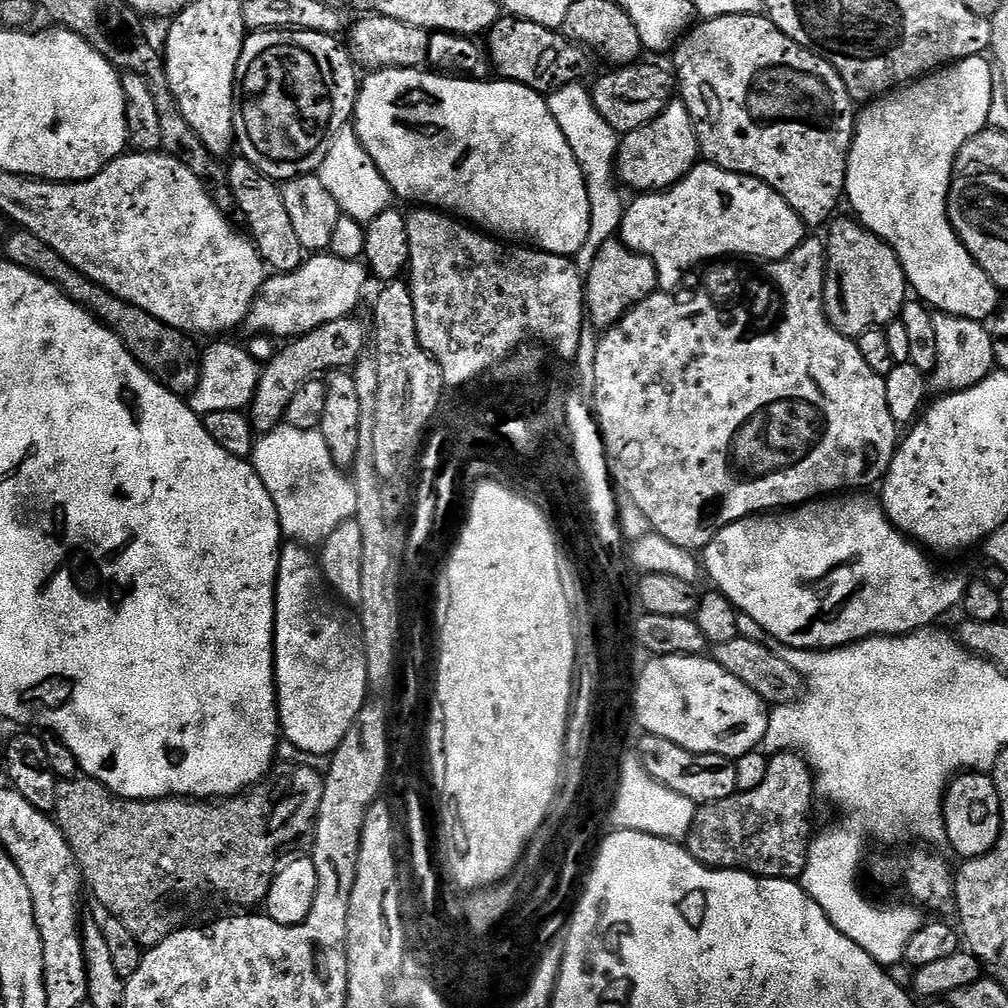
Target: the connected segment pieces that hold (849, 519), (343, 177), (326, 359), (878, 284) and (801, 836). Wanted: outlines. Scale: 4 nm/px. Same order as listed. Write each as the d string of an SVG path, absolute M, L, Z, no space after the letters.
M832 494L827 498L817 498L807 504L801 504L799 506L793 506L787 510L772 510L767 514L757 514L755 516L747 516L746 518L742 518L738 522L734 522L733 524L726 525L723 530L718 533L714 539L710 543L707 544L702 549L702 568L706 573L706 576L709 576L710 579L713 580L715 591L721 592L726 598L730 598L730 602L734 602L734 606L740 609L741 613L745 616L749 616L749 618L756 623L757 629L762 633L765 637L773 636L774 639L777 640L775 643L777 645L783 646L784 648L811 648L813 650L823 650L826 648L844 648L847 644L857 644L860 640L869 640L871 636L905 636L907 632L917 632L919 628L926 628L937 623L936 619L939 616L944 616L948 611L951 610L952 607L959 605L961 601L964 599L964 590L966 587L966 580L963 580L960 576L947 576L944 572L939 572L938 569L932 565L933 557L929 555L927 551L921 545L917 544L915 540L904 535L900 529L896 528L895 525L892 524L891 520L889 520L887 513L884 512L883 503L879 499L876 500L872 496L868 496L872 494Z
M355 127L343 128L338 138L334 138L334 146L330 154L326 154L318 169L318 175L322 186L326 186L330 194L334 194L334 202L338 202L340 211L345 216L367 222L378 218L378 214L382 214L382 210L386 210L393 203L392 187L388 185L386 178L382 178L378 166L360 144Z
M355 315L343 316L310 330L305 336L289 339L285 343L288 345L268 365L263 365L258 390L250 405L250 419L257 433L272 432L284 424L286 408L306 382L317 379L321 374L348 370L359 364L365 355L364 347L370 344L370 328L356 319Z
M855 219L839 220L827 229L828 273L824 279L824 309L828 321L843 336L858 338L866 330L884 328L897 319L904 311L910 289L900 259L886 241Z
M795 750L775 753L769 759L766 782L754 790L737 790L730 798L701 804L686 837L688 852L708 868L749 872L766 880L803 877L812 832L812 795L817 795L814 773Z

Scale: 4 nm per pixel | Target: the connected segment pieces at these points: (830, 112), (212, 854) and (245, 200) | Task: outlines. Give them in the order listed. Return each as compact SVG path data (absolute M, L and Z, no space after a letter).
M764 14L719 16L697 23L676 45L674 55L678 96L692 112L700 156L728 172L752 176L770 185L786 198L809 229L827 225L846 196L848 155L858 115L857 105L835 66L782 34Z
M299 762L293 763L293 768L288 764L279 768L280 765L251 790L219 802L195 798L127 800L91 778L60 780L54 819L72 847L80 875L105 908L103 911L117 916L141 948L147 950L181 927L184 912L180 903L191 896L217 892L230 903L241 904L244 910L255 909L252 908L255 904L263 905L281 867L280 855L303 844L311 845L322 806L324 776Z
M251 159L236 160L232 165L227 165L226 171L235 207L240 207L241 214L248 219L247 235L256 245L265 265L276 274L298 270L298 266L305 262L306 253L302 241L294 231L290 214L286 210L286 202L282 202L281 185L257 170Z

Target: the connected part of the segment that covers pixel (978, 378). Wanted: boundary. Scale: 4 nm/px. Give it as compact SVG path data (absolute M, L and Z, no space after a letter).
M936 314L932 317L932 325L936 335L936 369L930 372L930 388L933 393L965 392L967 388L973 388L992 375L996 368L995 342L987 323L961 316Z

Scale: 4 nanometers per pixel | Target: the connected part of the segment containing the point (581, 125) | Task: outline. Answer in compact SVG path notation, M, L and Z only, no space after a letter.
M577 82L562 86L557 92L547 97L550 110L560 126L562 134L566 134L566 142L574 150L578 158L578 166L582 166L582 174L586 178L586 190L590 198L590 234L586 238L586 246L578 254L581 265L588 266L594 262L599 247L619 233L620 223L624 217L626 196L623 196L618 183L616 155L620 153L621 137L612 129L610 122L598 114L592 101L591 91Z

